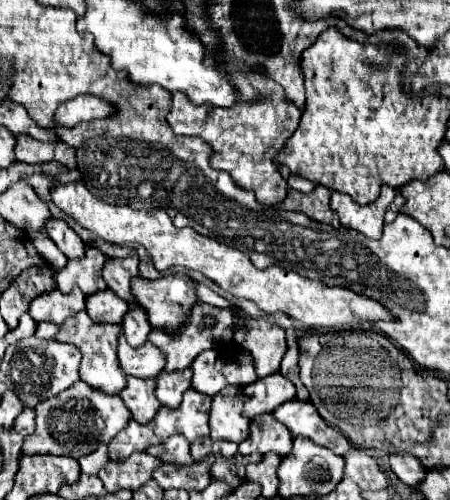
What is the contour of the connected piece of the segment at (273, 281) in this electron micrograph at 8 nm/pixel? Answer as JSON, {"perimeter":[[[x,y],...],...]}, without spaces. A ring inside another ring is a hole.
{"perimeter":[[[82,182],[74,184],[56,184],[52,188],[54,204],[64,210],[70,218],[74,218],[84,228],[92,230],[104,240],[110,242],[136,242],[142,244],[154,266],[158,270],[168,270],[172,266],[184,266],[190,270],[202,272],[208,280],[216,282],[226,292],[236,298],[252,300],[262,312],[274,314],[284,312],[294,320],[314,328],[314,330],[346,330],[354,322],[378,322],[378,320],[394,320],[388,308],[382,308],[376,300],[360,296],[342,286],[324,286],[320,280],[310,280],[300,276],[294,270],[286,270],[282,266],[268,266],[266,270],[258,270],[248,254],[234,250],[218,240],[196,234],[192,228],[176,228],[164,210],[158,212],[136,212],[130,206],[110,206],[98,200]]]}

